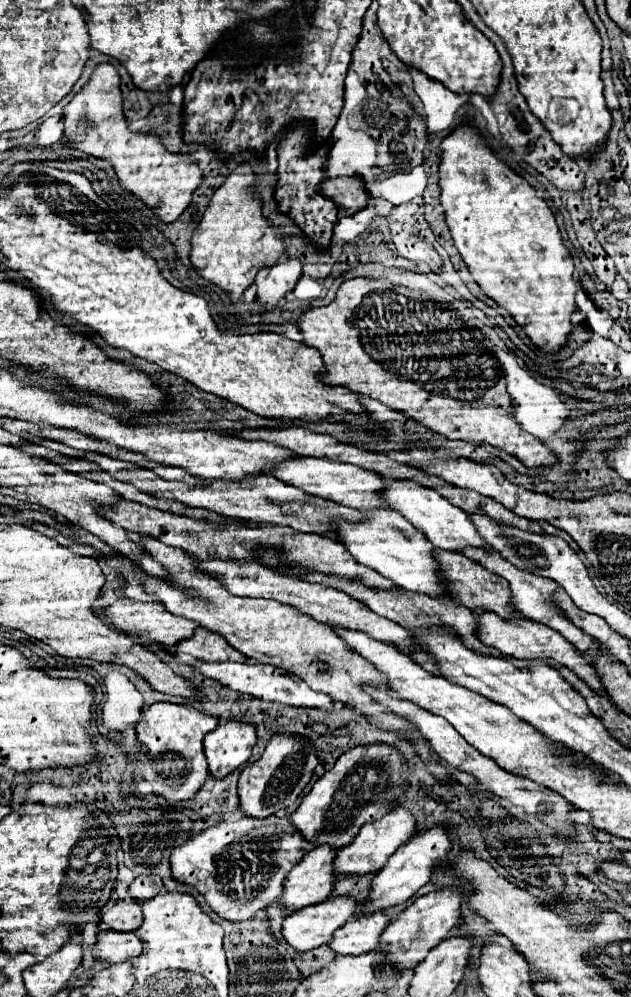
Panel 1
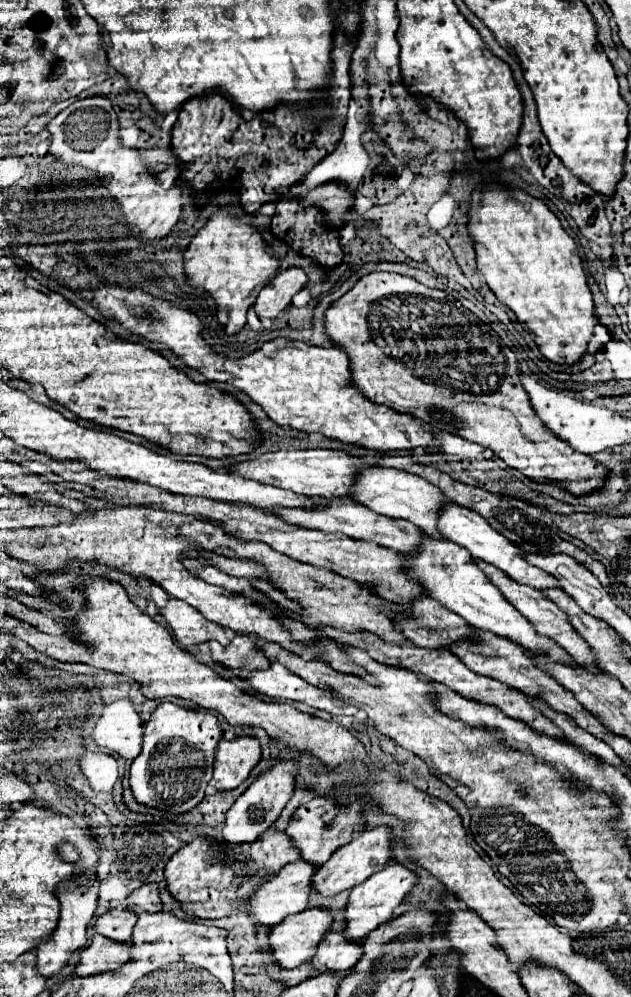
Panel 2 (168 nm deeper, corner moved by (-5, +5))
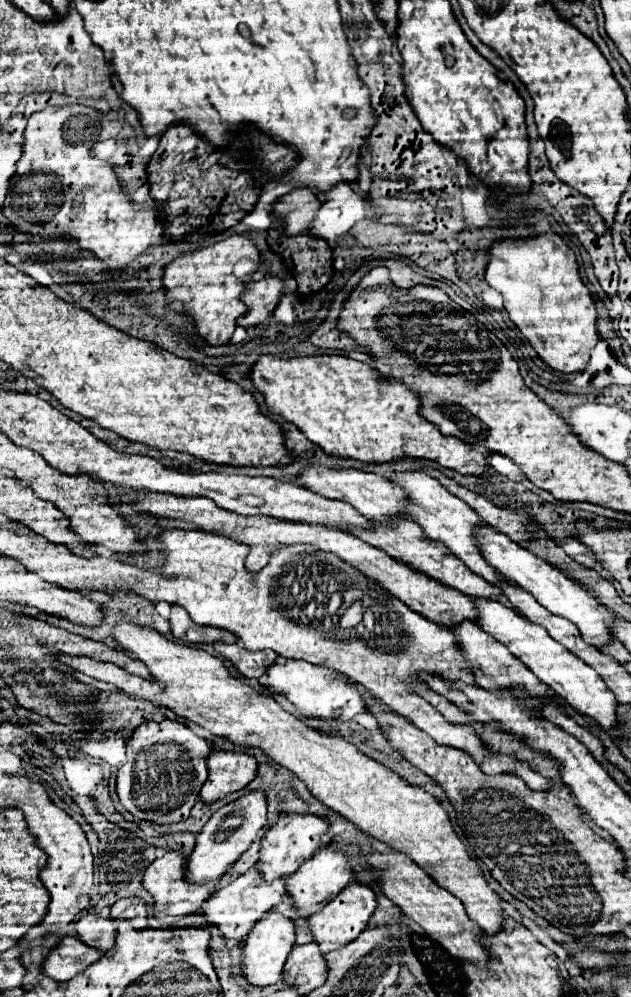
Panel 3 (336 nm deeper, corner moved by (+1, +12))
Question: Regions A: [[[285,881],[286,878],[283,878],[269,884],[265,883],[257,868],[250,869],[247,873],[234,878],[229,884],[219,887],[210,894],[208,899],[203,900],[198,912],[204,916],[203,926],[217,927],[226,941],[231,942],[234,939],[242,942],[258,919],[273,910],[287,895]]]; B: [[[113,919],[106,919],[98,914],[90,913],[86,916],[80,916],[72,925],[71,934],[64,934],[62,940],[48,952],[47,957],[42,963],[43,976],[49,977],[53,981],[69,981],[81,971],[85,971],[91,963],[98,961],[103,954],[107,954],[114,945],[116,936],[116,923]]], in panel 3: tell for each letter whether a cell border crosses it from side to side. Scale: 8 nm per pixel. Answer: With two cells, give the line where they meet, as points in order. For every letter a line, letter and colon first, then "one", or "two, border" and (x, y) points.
A: one
B: two, border (70, 934), (79, 938), (86, 945), (94, 947), (103, 953)

